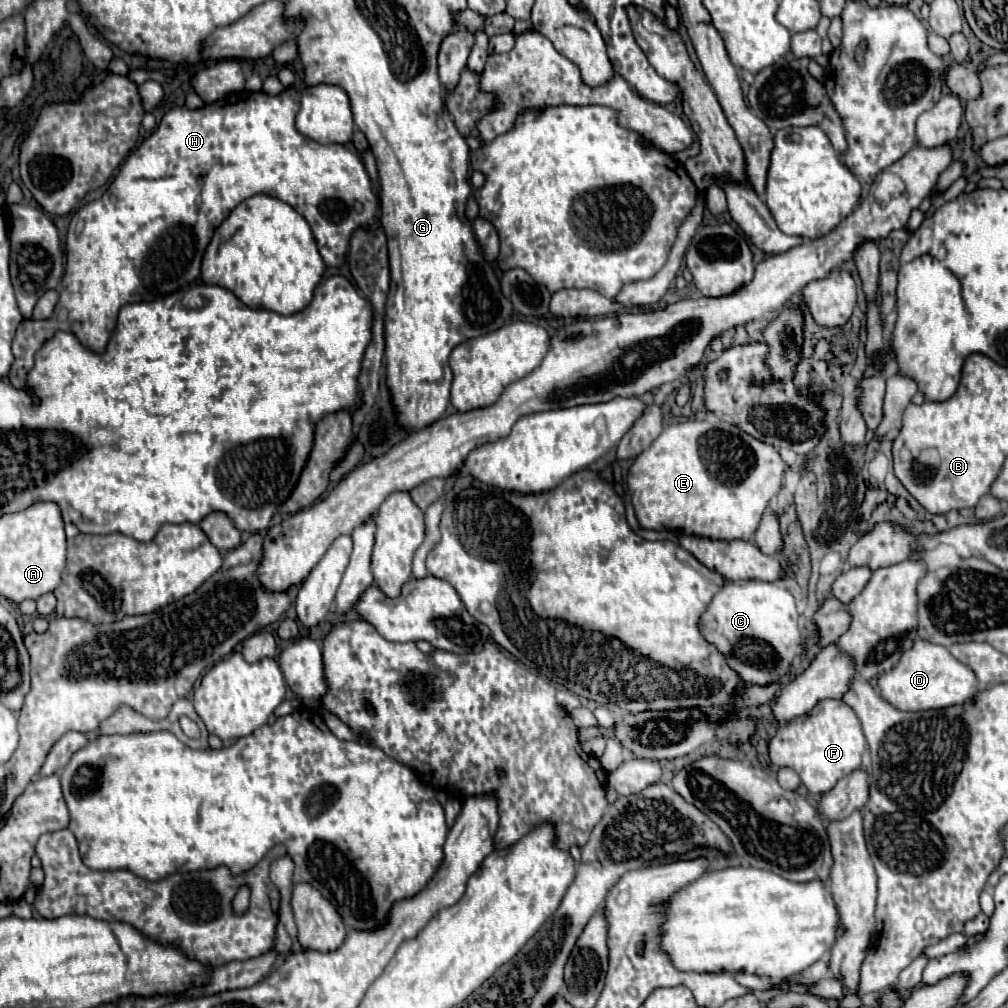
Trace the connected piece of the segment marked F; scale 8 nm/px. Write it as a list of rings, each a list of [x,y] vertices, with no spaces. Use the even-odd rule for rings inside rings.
[[[823,699],[807,715],[781,725],[769,741],[771,763],[777,767],[791,767],[801,777],[801,783],[811,793],[819,795],[831,791],[841,777],[861,767],[863,751],[865,735],[859,717],[847,703],[835,699]]]

